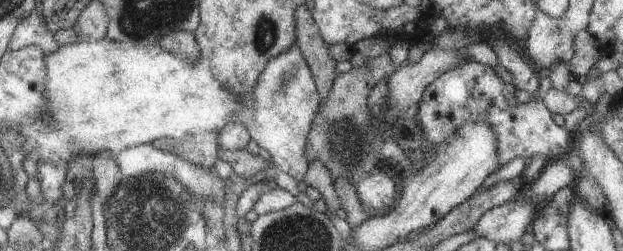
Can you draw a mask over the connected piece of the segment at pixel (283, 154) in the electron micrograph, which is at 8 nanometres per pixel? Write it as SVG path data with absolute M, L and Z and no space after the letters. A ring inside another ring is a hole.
M292 43L265 64L253 88L253 101L253 113L245 126L251 140L270 153L278 171L286 172L298 182L304 180L310 163L306 154L307 136L317 120L320 99L314 75L298 43Z

